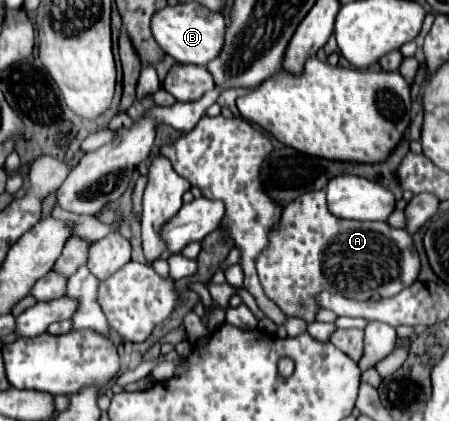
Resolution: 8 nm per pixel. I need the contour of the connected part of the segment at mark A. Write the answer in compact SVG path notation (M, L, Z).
M321 189L299 195L283 209L281 219L269 231L269 245L255 259L255 269L259 273L263 291L267 291L267 297L273 299L287 317L299 317L305 323L313 323L319 311L317 295L321 291L339 293L355 301L365 301L371 295L393 297L419 277L421 261L413 245L413 239L405 229L395 229L389 223L377 223L377 221L339 219L333 213L329 213L325 191Z

